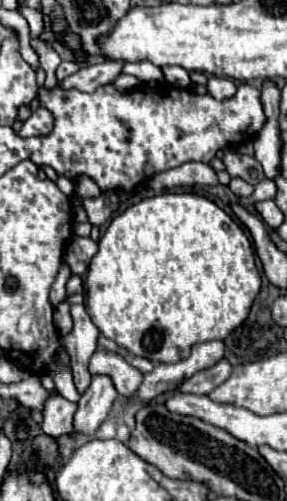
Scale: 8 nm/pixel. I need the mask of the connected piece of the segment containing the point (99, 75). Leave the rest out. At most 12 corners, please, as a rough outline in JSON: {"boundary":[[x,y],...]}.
{"boundary":[[116,60],[84,66],[60,80],[62,90],[94,92],[114,82],[122,62]]}

